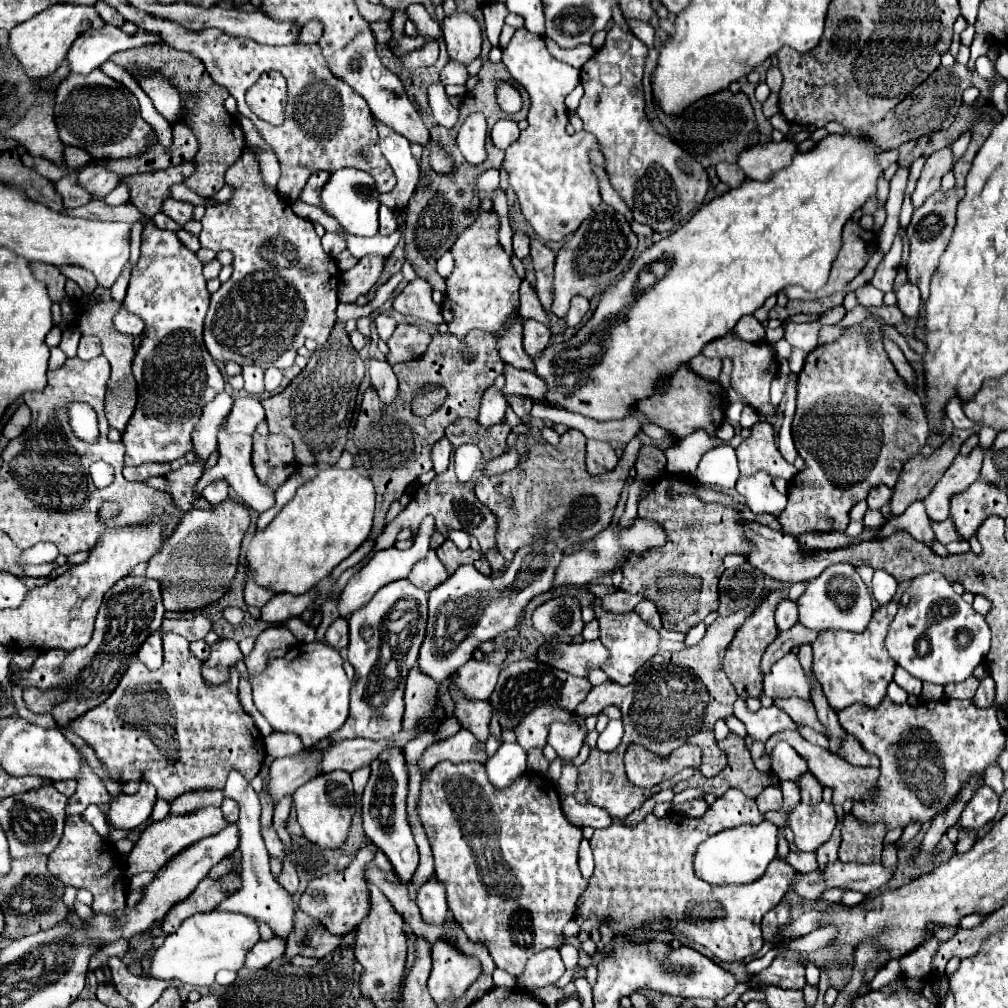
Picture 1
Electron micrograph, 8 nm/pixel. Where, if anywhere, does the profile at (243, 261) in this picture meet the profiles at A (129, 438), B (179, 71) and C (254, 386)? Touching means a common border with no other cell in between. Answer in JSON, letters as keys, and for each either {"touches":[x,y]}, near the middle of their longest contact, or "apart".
{"A":{"touches":[203,330]},"B":{"touches":[232,165]},"C":{"touches":[254,365]}}

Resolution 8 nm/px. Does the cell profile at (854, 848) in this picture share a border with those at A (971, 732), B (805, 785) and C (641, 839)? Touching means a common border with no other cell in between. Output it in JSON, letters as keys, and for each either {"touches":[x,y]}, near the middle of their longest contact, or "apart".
{"A":{"touches":[864,823]},"B":"apart","C":{"touches":[858,862]}}

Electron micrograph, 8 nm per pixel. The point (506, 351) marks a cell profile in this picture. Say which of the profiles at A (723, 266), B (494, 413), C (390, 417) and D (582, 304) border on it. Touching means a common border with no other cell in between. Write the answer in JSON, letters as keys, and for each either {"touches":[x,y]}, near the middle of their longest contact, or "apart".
{"A":{"touches":[534,364]},"B":"apart","C":{"touches":[499,352]},"D":"apart"}

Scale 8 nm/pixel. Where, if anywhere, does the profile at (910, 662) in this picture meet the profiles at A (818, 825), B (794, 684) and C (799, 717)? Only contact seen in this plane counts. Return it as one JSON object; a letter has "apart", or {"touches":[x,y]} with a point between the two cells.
{"A":"apart","B":"apart","C":"apart"}

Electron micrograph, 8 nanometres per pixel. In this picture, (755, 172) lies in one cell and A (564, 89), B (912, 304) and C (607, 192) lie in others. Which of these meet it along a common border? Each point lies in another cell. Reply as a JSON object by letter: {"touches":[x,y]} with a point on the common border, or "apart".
{"A":"apart","B":"apart","C":"apart"}

